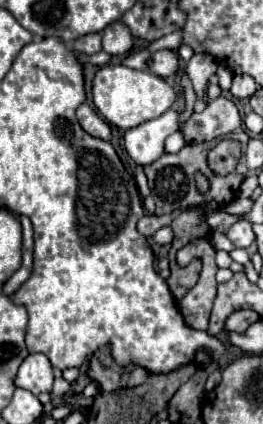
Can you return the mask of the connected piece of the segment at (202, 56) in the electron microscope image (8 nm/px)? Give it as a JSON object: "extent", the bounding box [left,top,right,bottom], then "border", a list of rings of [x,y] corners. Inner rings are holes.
{"extent":[186,53,218,111],"border":[[[196,53],[190,61],[188,61],[188,67],[186,67],[186,73],[194,85],[194,91],[196,91],[196,105],[194,109],[200,111],[204,109],[206,105],[206,87],[208,87],[208,79],[210,75],[214,75],[218,69],[218,61],[212,57],[212,55],[206,55],[206,53]]]}

